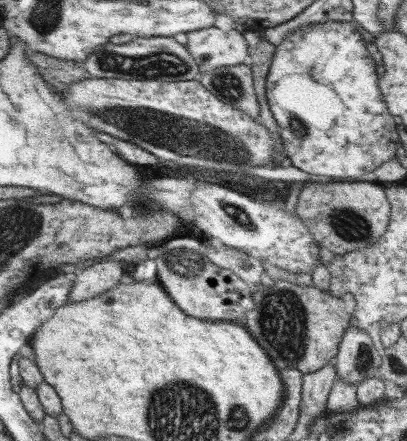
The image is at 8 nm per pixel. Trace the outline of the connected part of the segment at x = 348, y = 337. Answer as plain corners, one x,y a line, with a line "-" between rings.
349,325
339,341
337,355
333,357
337,377
345,379
347,383
357,385
357,381
365,377
361,369
369,363
371,349
373,349
371,337
363,329

